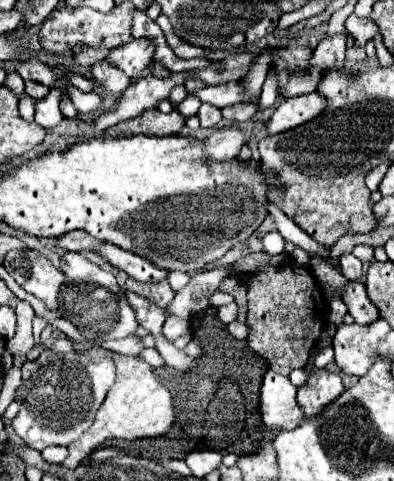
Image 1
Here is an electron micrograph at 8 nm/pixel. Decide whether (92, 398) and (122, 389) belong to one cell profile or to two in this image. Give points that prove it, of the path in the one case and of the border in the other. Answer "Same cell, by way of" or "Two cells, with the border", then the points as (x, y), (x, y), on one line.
Two cells, with the border (68, 446), (90, 429), (95, 421), (98, 409), (100, 409), (106, 398), (107, 392), (114, 384), (115, 363), (111, 358)

